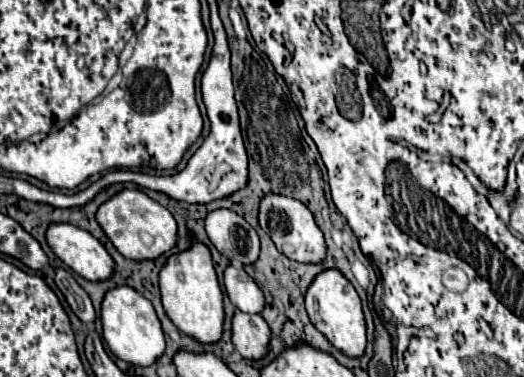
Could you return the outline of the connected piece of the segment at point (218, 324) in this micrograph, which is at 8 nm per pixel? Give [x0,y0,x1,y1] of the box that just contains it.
[160,243,224,343]

